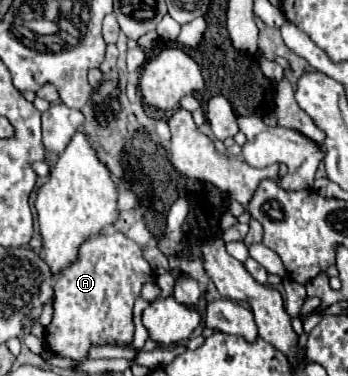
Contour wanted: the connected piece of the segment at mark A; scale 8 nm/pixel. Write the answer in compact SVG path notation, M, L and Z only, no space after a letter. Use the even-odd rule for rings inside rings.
M123 232L111 236L97 234L81 244L75 262L71 262L55 280L53 320L47 326L47 348L65 358L85 360L91 344L131 346L133 340L133 304L141 294L141 286L151 276L139 244Z

